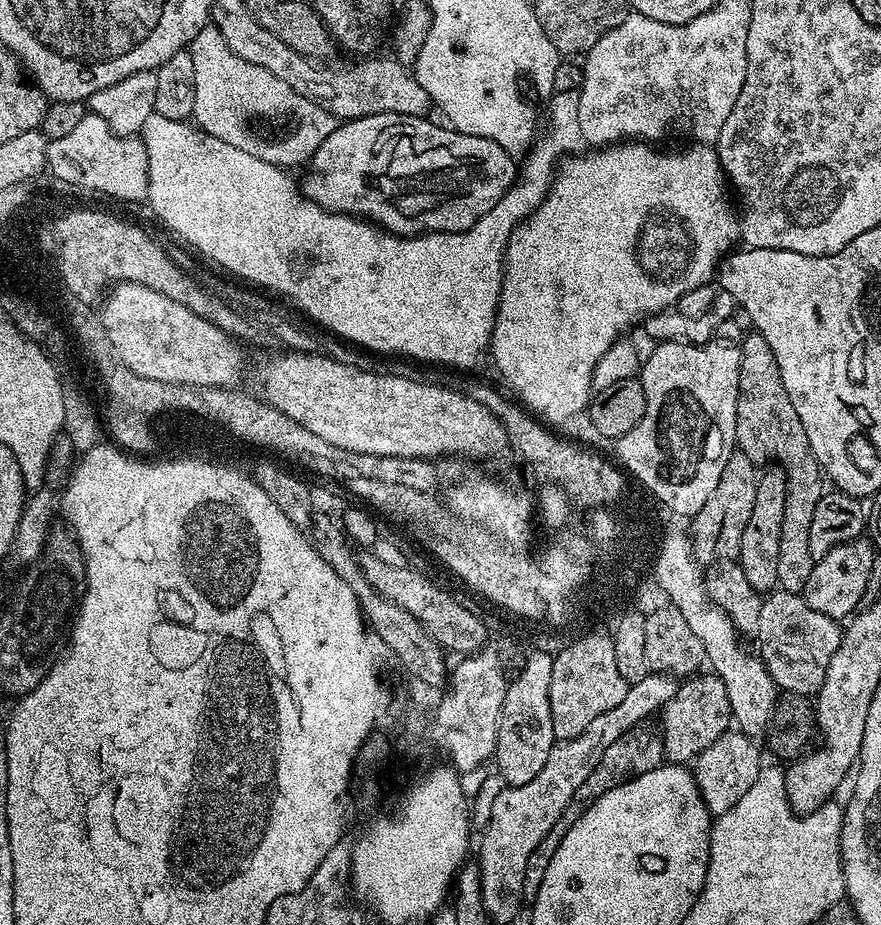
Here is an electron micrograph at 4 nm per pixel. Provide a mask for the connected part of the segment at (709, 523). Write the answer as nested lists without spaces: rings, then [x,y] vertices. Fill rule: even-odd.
[[[734,450],[728,455],[726,466],[722,470],[722,478],[718,478],[718,486],[714,486],[714,494],[706,498],[706,506],[691,517],[692,551],[697,561],[736,560],[740,555],[742,530],[746,530],[746,522],[750,518],[750,510],[754,510],[754,490],[758,479],[758,465],[750,462],[746,454]]]

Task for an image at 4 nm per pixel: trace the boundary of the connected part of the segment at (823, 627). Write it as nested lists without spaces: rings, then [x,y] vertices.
[[[773,590],[763,597],[755,639],[760,639],[758,655],[781,693],[793,692],[815,697],[826,678],[826,666],[838,650],[842,628],[826,614],[818,614],[799,592]]]

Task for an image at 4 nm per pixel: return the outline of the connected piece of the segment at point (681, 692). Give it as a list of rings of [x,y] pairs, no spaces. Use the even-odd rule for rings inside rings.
[[[693,674],[677,687],[674,698],[666,702],[662,709],[664,728],[664,755],[673,764],[687,765],[695,761],[696,755],[710,746],[718,737],[729,731],[733,723],[730,710],[730,698],[726,694],[726,686],[715,674]]]

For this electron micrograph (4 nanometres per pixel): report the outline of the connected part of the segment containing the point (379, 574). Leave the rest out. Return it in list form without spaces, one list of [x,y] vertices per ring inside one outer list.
[[[371,550],[361,551],[358,557],[362,573],[373,589],[390,602],[396,603],[414,614],[414,617],[418,618],[418,622],[429,631],[443,649],[449,653],[460,652],[456,654],[466,657],[485,647],[487,640],[484,639],[488,636],[487,626],[462,601],[455,600],[446,589],[439,588],[430,577],[423,576],[416,568],[408,568],[407,563],[389,566]]]

